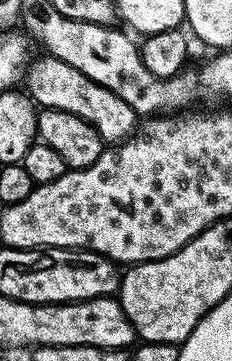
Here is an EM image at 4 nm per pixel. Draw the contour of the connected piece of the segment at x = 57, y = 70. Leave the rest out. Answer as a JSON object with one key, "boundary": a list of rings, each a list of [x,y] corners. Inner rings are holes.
{"boundary":[[[43,55],[29,64],[23,78],[26,92],[40,109],[57,109],[70,111],[70,115],[78,115],[78,119],[86,119],[98,131],[105,143],[119,143],[131,137],[138,128],[138,115],[126,99],[118,99],[114,91],[106,91],[94,79],[86,79],[82,71],[70,67],[70,63],[62,63],[62,59],[51,55]]]}

